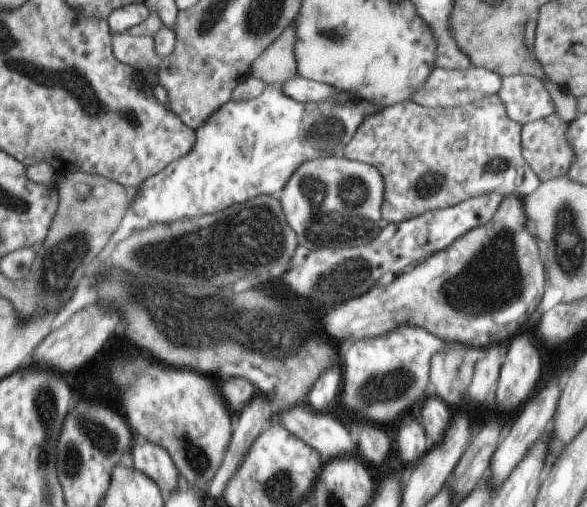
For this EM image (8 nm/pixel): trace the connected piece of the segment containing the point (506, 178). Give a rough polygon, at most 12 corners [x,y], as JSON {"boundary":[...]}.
{"boundary":[[497,94],[372,114],[344,157],[399,223],[541,182]]}

